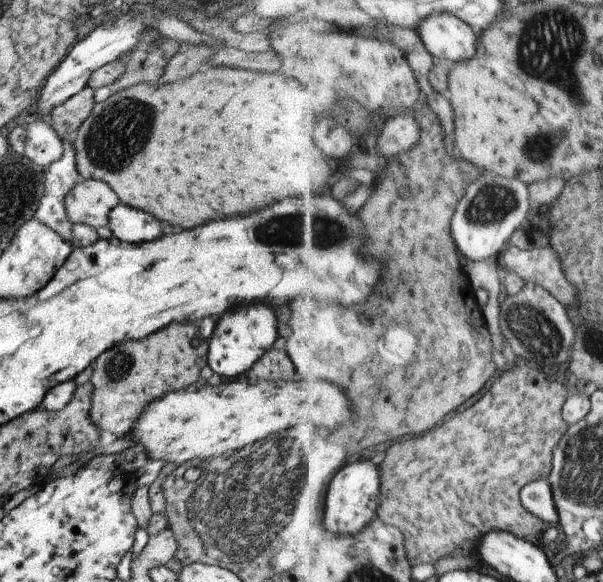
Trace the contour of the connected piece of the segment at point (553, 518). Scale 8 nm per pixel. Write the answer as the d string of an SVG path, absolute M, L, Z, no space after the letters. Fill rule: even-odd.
M539 480L525 488L525 506L551 526L559 524L559 510L553 496L553 485L549 480Z

